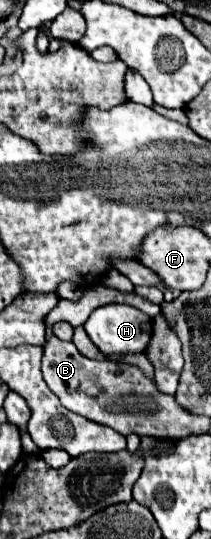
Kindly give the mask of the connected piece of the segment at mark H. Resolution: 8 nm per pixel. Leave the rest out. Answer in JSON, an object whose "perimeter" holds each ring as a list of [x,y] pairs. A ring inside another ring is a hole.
{"perimeter":[[[107,304],[91,312],[89,320],[83,324],[91,342],[103,352],[103,354],[115,354],[115,352],[143,352],[143,346],[147,346],[151,338],[151,318],[143,314],[141,310],[127,306],[127,304]]]}

